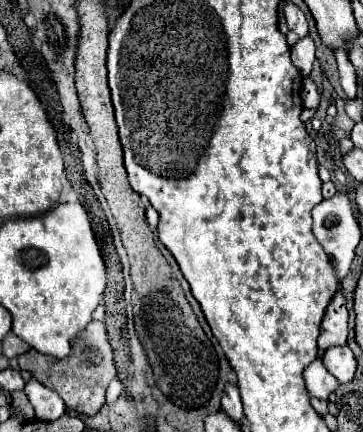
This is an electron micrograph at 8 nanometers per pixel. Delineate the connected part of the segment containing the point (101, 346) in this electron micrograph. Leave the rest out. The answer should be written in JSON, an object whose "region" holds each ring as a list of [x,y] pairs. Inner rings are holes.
{"region":[[[90,321],[86,329],[82,329],[74,339],[68,357],[54,359],[50,355],[38,353],[36,349],[30,349],[18,357],[20,369],[26,369],[32,373],[36,381],[46,385],[48,389],[56,391],[68,409],[82,413],[82,415],[96,415],[100,407],[104,405],[104,395],[108,383],[116,377],[112,347],[108,343],[106,327],[102,321]]]}

